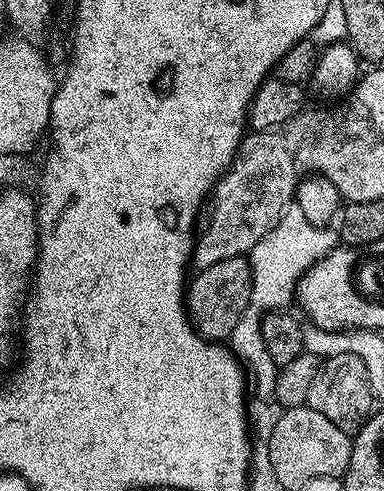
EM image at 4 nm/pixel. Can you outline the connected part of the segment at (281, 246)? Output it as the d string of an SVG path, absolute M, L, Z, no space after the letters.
M290 204L284 215L255 243L255 247L247 255L247 260L253 272L253 286L251 287L251 303L247 311L243 311L243 319L235 327L231 338L231 348L238 358L247 366L251 374L251 393L257 396L257 409L261 413L276 414L279 402L276 395L276 381L279 366L271 359L271 351L267 351L267 343L263 343L260 331L263 311L281 311L286 308L289 300L294 300L299 286L309 268L316 261L323 259L338 248L339 237L332 228L312 225L307 221L303 211L299 211L297 204Z

